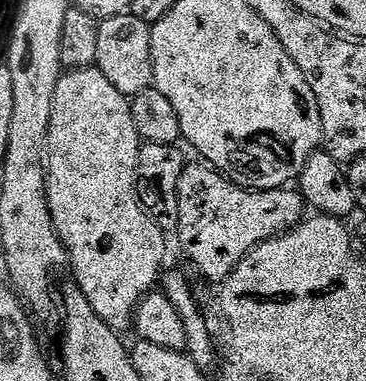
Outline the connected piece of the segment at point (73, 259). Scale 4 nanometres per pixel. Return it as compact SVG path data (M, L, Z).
M96 66L91 68L75 68L66 71L59 83L55 86L55 94L51 102L51 126L49 127L49 142L47 145L47 171L45 181L47 182L47 202L51 210L51 222L59 234L59 238L65 247L65 253L69 255L68 267L73 268L72 279L87 294L87 302L91 302L91 307L107 326L111 326L119 334L132 329L135 324L137 307L142 300L158 287L165 264L165 240L166 233L161 231L161 227L155 223L151 217L145 213L141 200L137 196L137 167L139 166L139 150L142 146L142 138L135 130L135 122L131 118L129 100L122 92L115 90L111 82L98 70Z

